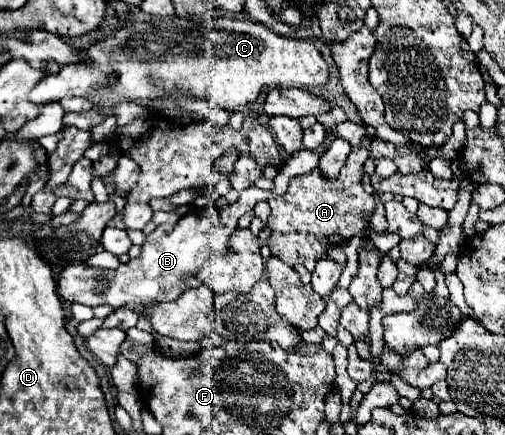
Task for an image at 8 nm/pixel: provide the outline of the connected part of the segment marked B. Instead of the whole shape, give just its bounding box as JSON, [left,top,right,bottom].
[56,209,238,309]

